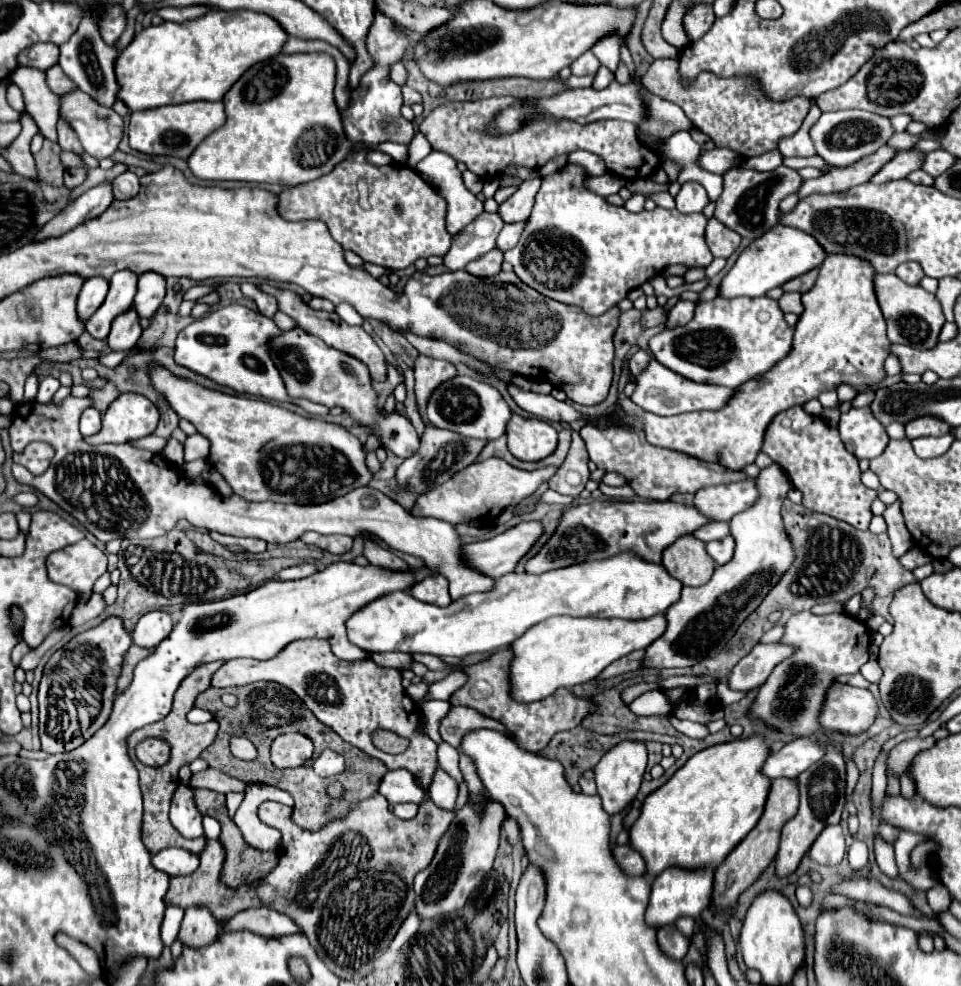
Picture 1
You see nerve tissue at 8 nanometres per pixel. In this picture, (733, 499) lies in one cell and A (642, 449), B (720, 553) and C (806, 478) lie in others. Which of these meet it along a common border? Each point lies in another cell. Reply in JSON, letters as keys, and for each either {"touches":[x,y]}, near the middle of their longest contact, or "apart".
{"A":{"touches":[721,484]},"B":"apart","C":"apart"}

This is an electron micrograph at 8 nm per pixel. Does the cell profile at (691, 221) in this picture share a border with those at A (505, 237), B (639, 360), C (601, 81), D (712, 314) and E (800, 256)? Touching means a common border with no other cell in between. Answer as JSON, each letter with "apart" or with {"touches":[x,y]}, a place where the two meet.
{"A":{"touches":[518,240]},"B":"apart","C":"apart","D":"apart","E":"apart"}

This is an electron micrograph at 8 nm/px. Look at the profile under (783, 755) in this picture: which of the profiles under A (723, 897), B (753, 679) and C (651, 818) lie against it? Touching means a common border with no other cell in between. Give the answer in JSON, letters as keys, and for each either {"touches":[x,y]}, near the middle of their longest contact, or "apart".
{"A":{"touches":[784,777]},"B":"apart","C":{"touches":[763,773]}}

